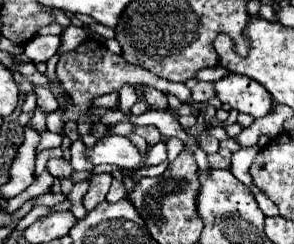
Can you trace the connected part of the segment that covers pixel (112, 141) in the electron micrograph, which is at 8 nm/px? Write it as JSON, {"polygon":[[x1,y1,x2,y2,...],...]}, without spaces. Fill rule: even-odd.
{"polygon":[[105,136,95,142,95,146,85,148,87,158,97,166,97,164,115,164,123,170,135,168,145,160,145,154,139,154,139,150,131,144,129,138,125,136]]}

